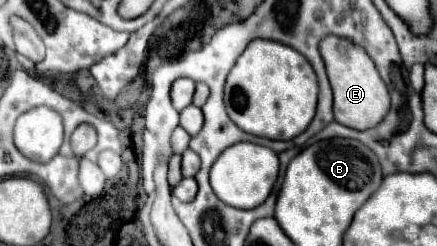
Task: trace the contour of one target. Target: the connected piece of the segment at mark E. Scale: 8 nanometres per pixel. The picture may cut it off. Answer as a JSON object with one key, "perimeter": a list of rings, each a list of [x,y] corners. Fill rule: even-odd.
{"perimeter":[[[326,36],[320,44],[320,54],[326,62],[328,80],[334,90],[336,122],[354,130],[368,130],[378,126],[378,122],[386,116],[386,110],[390,110],[390,94],[366,50],[348,42],[346,38]]]}

